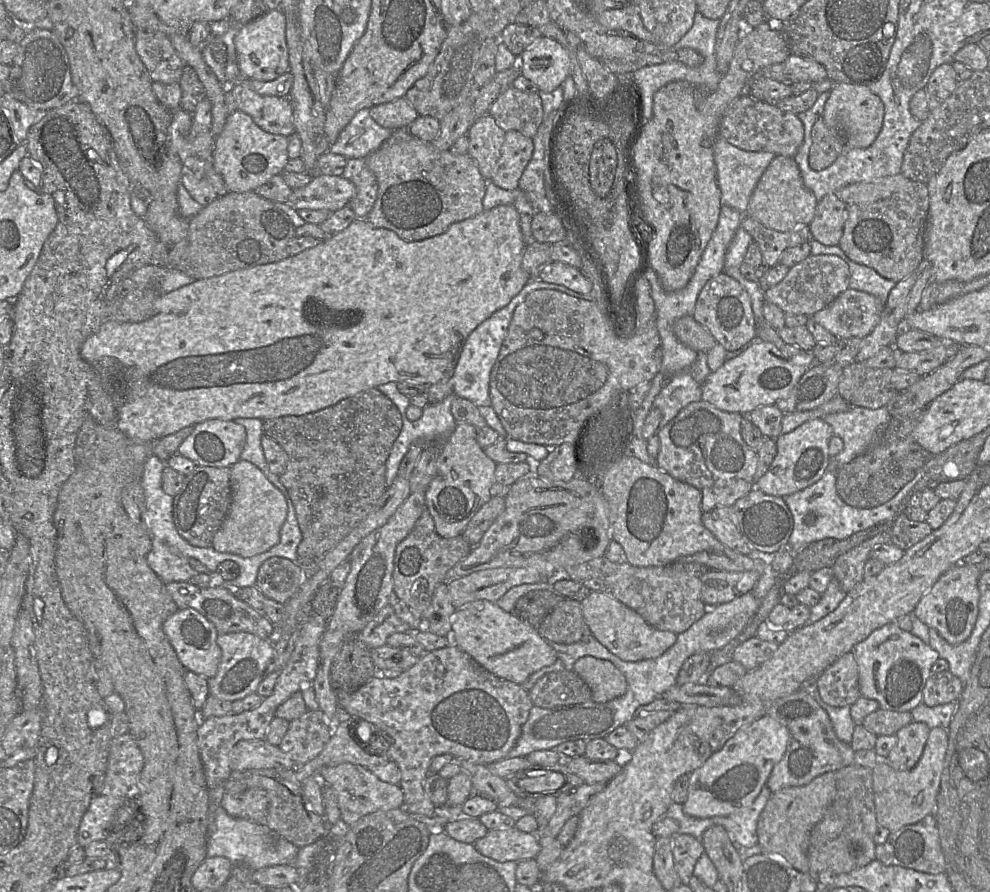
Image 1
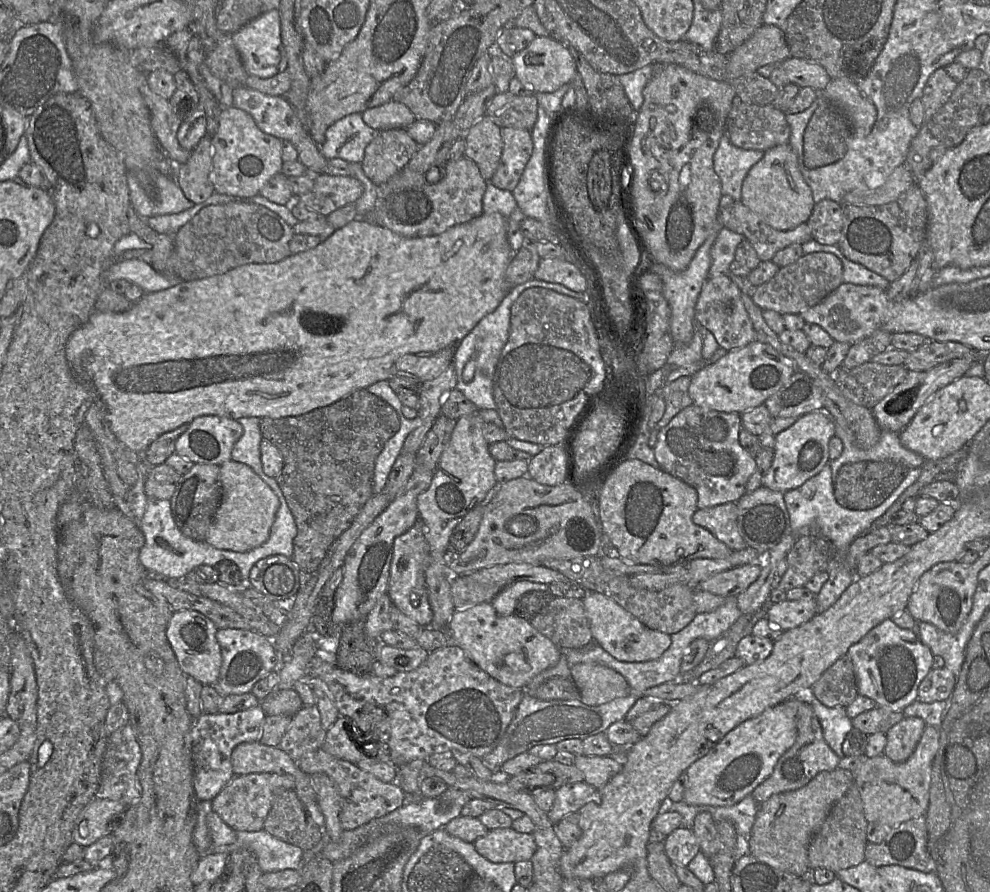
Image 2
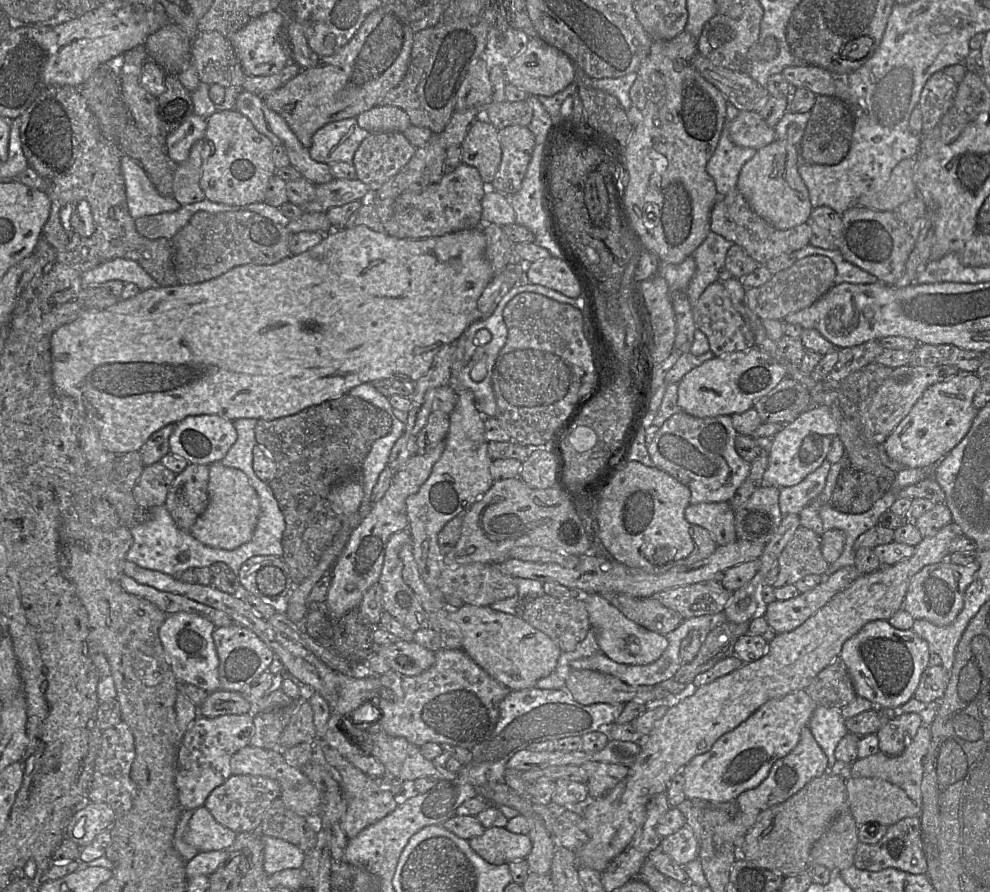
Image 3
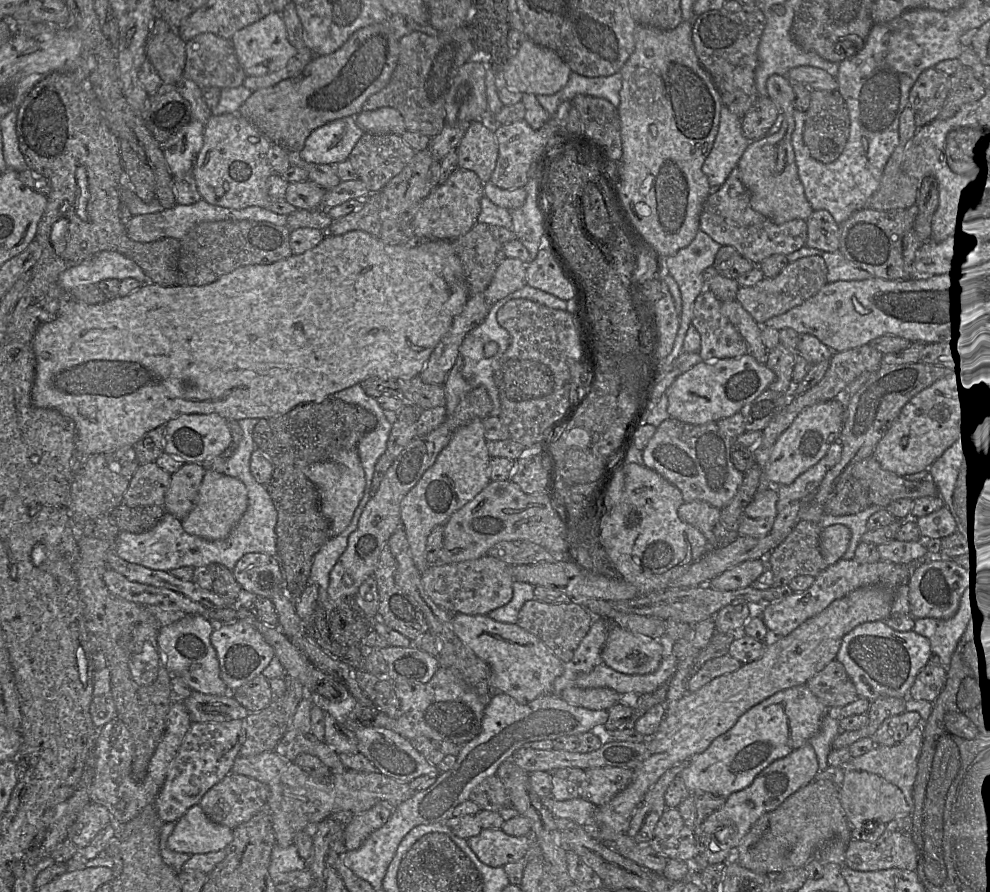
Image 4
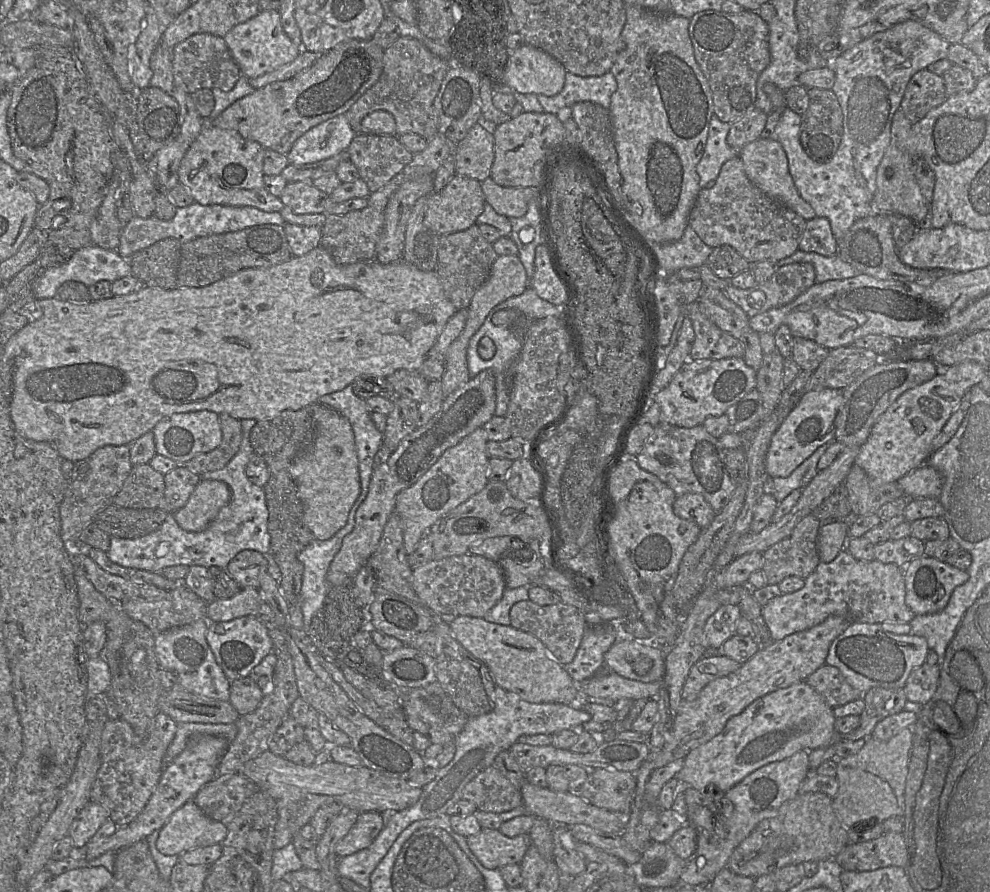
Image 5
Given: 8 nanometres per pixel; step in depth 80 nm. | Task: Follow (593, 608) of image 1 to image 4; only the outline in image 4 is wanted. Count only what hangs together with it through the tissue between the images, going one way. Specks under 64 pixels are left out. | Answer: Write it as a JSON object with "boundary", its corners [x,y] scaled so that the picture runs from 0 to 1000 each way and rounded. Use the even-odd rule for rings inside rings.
{"boundary":[[[618,700],[612,720],[608,726],[608,742],[619,751],[629,756],[651,757],[662,753],[669,739],[669,723],[658,715],[645,714],[640,710]]]}

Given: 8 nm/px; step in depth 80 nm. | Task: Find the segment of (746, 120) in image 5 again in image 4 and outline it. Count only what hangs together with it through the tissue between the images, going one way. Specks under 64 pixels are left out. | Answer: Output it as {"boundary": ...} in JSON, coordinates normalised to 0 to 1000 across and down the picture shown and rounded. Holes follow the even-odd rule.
{"boundary":[[[768,108],[756,126],[748,131],[751,151],[757,158],[773,154],[786,129],[784,117],[775,108]]]}

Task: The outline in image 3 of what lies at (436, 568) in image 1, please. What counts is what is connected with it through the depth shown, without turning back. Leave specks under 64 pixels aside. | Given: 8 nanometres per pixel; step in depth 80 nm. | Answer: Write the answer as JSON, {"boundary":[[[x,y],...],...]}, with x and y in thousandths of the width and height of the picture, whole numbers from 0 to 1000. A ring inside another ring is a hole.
{"boundary":[[[412,592],[394,601],[382,654],[387,663],[387,685],[420,709],[433,703],[433,693],[424,673],[406,646],[407,630],[403,620],[410,610],[416,610]]]}

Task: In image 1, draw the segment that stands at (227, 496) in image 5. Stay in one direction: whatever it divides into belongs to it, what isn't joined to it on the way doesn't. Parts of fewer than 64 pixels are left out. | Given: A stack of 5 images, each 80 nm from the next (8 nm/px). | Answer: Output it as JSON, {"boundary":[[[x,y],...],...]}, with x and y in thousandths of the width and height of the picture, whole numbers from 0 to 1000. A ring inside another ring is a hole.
{"boundary":[[[241,516],[232,524],[234,562],[230,576],[215,604],[221,619],[255,624],[271,618],[283,604],[284,592],[290,581],[291,565],[287,555],[256,519]]]}

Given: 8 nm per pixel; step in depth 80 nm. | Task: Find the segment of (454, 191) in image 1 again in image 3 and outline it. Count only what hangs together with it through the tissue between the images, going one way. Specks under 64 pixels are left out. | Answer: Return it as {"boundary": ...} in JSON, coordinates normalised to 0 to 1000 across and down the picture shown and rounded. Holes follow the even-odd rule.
{"boundary":[[[465,183],[461,189],[452,195],[447,195],[446,201],[439,206],[433,207],[424,216],[408,215],[398,226],[398,246],[395,250],[395,257],[388,261],[409,268],[426,268],[434,266],[443,266],[454,261],[486,256],[487,247],[487,223],[495,205],[489,205],[484,192],[470,183]]]}

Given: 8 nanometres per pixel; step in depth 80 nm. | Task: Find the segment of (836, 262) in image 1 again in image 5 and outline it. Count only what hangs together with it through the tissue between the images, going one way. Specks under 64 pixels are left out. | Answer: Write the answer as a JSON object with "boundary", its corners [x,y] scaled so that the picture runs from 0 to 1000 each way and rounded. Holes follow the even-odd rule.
{"boundary":[[[802,295],[786,300],[771,318],[757,324],[735,320],[731,330],[759,357],[797,341],[823,318],[823,302],[817,295]]]}

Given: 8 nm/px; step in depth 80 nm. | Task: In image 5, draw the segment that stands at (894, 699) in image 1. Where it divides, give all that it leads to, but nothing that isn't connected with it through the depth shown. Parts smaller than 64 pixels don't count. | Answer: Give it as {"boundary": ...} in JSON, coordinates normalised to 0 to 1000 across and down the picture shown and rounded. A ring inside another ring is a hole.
{"boundary":[[[861,697],[838,723],[834,744],[846,749],[870,783],[881,771],[912,772],[919,754],[930,747],[938,729],[932,713],[894,709],[890,700]]]}

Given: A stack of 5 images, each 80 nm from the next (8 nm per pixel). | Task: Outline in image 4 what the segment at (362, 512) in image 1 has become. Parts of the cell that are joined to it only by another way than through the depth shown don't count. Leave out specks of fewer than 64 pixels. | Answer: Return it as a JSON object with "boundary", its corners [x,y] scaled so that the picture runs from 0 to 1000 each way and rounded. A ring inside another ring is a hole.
{"boundary":[[[331,445],[325,451],[302,454],[282,467],[264,470],[257,479],[258,503],[265,506],[276,522],[276,531],[269,546],[280,573],[280,623],[284,627],[288,661],[294,669],[303,667],[312,654],[317,623],[333,603],[332,585],[323,573],[322,552],[312,537],[311,527],[318,519],[331,516],[344,504],[361,503],[365,492],[379,481],[381,473],[381,469],[367,456]]]}

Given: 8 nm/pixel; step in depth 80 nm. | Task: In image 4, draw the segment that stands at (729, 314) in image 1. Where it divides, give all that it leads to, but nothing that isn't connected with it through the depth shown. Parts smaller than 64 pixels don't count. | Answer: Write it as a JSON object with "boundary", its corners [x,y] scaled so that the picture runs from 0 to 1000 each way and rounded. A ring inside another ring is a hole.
{"boundary":[[[711,324],[700,342],[698,364],[706,372],[710,405],[743,401],[755,396],[755,386],[745,370],[728,349],[728,339]]]}

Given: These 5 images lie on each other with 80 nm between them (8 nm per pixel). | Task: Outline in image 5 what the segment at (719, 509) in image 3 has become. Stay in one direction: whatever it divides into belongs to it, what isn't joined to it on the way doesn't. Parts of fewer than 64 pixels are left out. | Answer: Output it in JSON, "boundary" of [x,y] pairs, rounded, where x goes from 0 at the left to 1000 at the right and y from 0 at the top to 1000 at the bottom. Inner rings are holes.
{"boundary":[[[705,553],[684,556],[680,572],[685,580],[703,586],[708,593],[715,591],[723,577],[712,558]]]}

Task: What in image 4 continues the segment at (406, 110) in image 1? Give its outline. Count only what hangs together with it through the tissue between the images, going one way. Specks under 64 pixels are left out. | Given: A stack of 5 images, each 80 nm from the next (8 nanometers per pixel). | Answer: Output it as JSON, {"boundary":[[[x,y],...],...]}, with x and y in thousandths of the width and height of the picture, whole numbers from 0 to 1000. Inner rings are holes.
{"boundary":[[[387,120],[376,124],[365,124],[360,138],[369,149],[406,151],[410,147],[404,126],[396,120]]]}

